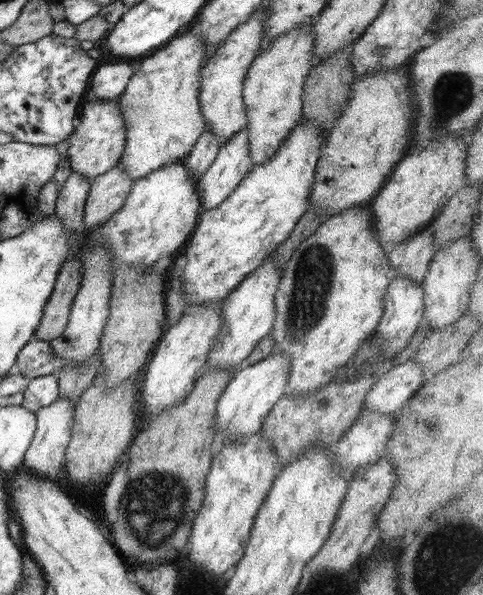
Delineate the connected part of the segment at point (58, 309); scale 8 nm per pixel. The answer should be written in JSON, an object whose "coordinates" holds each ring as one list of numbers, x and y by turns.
{"coordinates":[[76,254,75,258,62,263,53,292,43,309,35,339,50,342,65,332,73,301,82,283,78,263]]}

